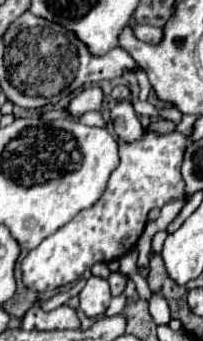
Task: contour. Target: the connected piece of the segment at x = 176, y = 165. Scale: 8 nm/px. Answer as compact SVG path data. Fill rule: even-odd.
M146 130L136 142L118 142L120 164L112 172L106 192L92 208L82 210L24 256L24 286L34 292L52 292L54 288L78 280L96 262L112 262L134 250L148 222L148 212L184 196L184 180L180 176L184 150L186 136L176 130L168 134Z

